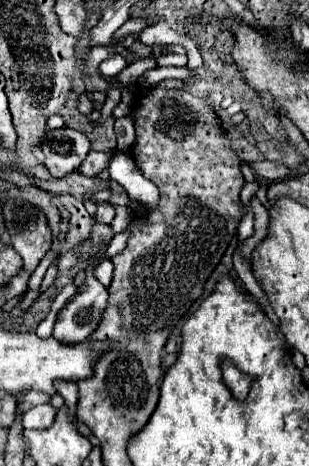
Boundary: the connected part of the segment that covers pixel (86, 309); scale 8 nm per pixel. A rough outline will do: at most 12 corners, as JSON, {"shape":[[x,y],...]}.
{"shape":[[85,283],[57,313],[53,337],[83,343],[107,307],[107,289]]}

